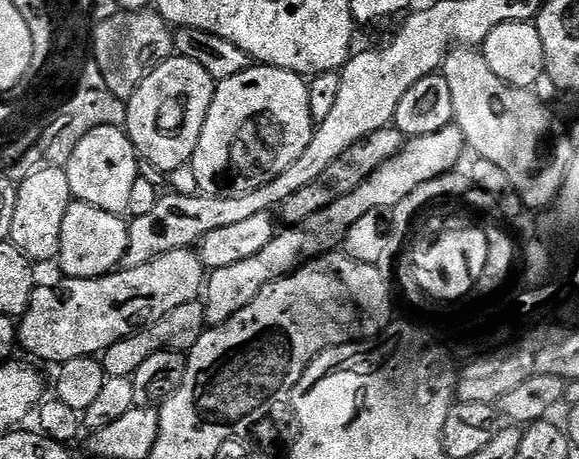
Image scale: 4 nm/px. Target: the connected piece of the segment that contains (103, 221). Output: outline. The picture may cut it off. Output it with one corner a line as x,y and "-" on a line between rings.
75,200
66,208
58,259
64,278
100,278
103,274
111,274
123,263
127,247
128,222
121,215

